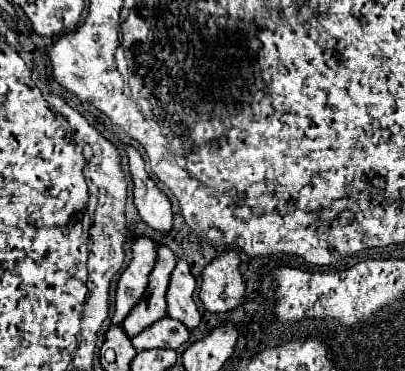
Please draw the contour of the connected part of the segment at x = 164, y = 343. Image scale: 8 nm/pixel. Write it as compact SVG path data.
M163 317L139 335L131 339L133 347L137 351L147 351L147 349L179 349L185 341L189 339L189 329L179 323L177 319Z

